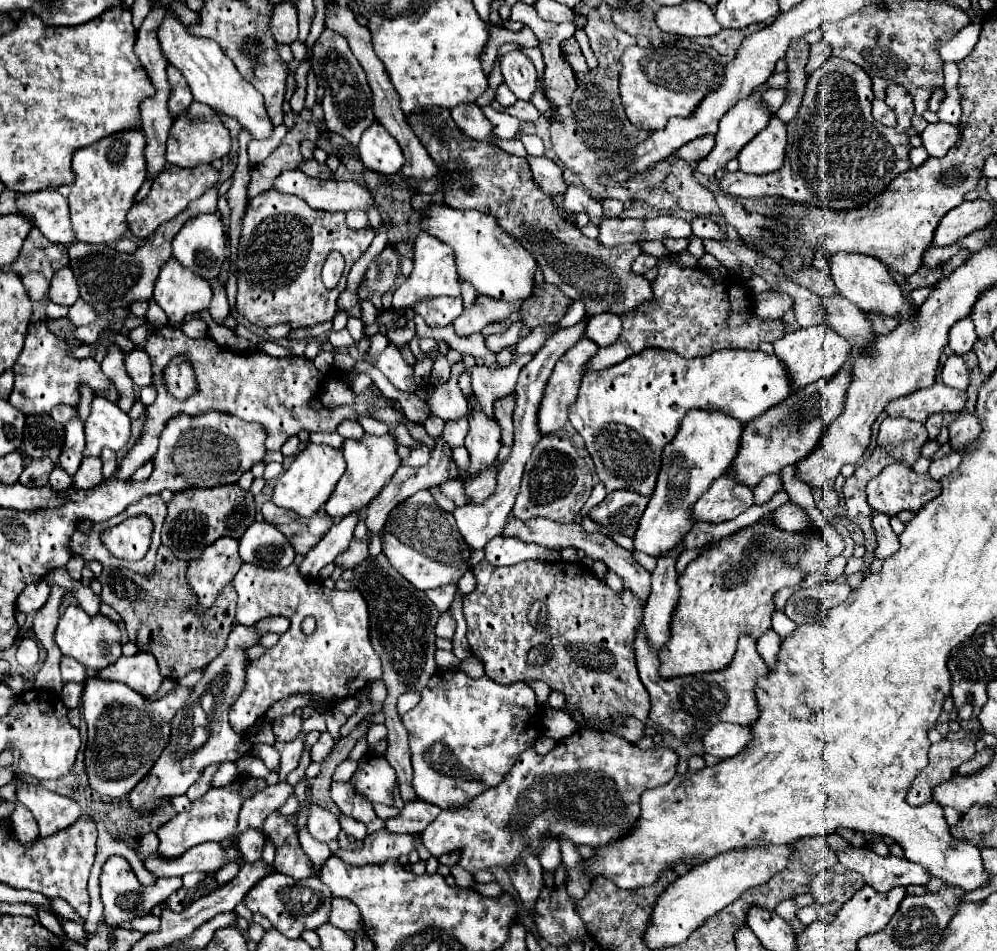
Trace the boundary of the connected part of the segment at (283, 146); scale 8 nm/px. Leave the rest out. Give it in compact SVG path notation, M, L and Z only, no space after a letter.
M297 119L295 129L283 137L283 141L279 143L279 147L263 163L257 163L253 167L251 181L247 185L247 203L255 195L271 189L273 183L275 183L275 179L283 171L299 169L299 165L305 161L303 155L301 155L301 151L299 151L301 141L305 139L305 129L307 129L307 121Z

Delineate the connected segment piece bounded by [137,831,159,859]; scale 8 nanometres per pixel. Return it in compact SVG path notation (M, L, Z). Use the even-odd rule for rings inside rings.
M149 831L147 835L143 835L141 847L137 849L137 851L139 851L139 857L143 859L145 855L149 855L149 853L155 853L157 845L159 845L159 837L157 837L157 833L155 833L155 831Z

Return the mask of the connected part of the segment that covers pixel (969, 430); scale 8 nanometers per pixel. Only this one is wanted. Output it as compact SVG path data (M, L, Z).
M961 413L949 427L951 447L953 451L965 451L981 433L979 419L973 413Z

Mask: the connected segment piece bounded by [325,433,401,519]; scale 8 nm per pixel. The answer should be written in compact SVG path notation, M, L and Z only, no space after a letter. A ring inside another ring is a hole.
M365 433L363 439L359 439L359 441L357 439L345 439L343 455L345 455L345 461L347 461L347 469L345 469L343 477L339 479L335 493L329 497L329 501L325 505L325 511L333 519L345 517L347 513L351 513L351 509L367 507L369 501L373 497L377 497L381 493L381 489L393 479L395 471L401 465L401 457L397 455L397 441L391 433L385 433L381 437Z

